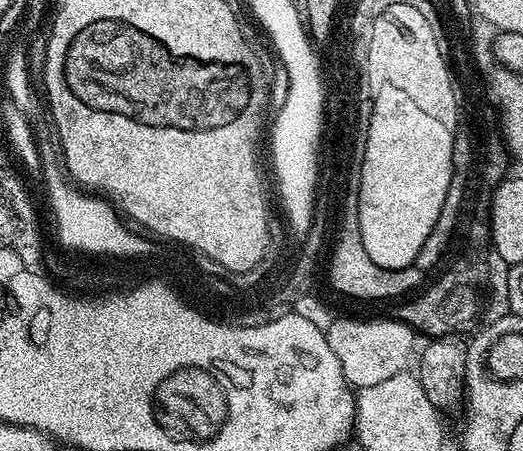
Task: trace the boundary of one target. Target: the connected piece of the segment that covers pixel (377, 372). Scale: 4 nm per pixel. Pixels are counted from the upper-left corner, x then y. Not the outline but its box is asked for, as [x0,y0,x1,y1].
[326,316,414,390]

